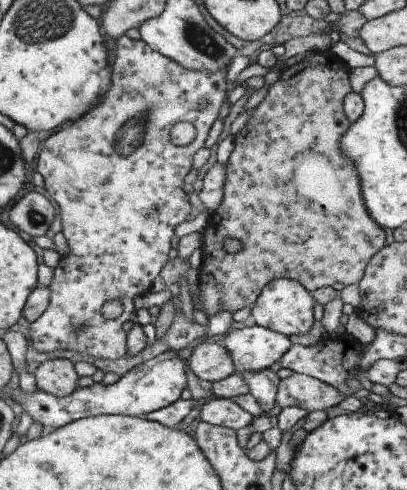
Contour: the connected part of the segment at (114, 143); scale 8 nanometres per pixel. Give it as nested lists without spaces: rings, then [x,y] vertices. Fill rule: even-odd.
[[[122,34],[116,41],[114,47],[114,61],[111,66],[112,75],[110,75],[110,87],[106,89],[102,101],[98,103],[98,107],[90,109],[88,113],[84,113],[78,121],[66,124],[57,128],[53,133],[45,135],[40,145],[40,152],[36,159],[35,172],[43,178],[43,188],[48,193],[48,197],[56,203],[60,210],[60,233],[62,233],[69,252],[59,257],[57,266],[53,269],[52,279],[48,285],[50,289],[49,301],[43,313],[28,327],[29,340],[32,349],[38,353],[49,353],[56,350],[71,350],[81,355],[88,355],[99,359],[120,359],[125,354],[126,333],[122,330],[122,323],[130,319],[134,313],[134,298],[142,296],[150,292],[151,283],[162,277],[164,267],[168,261],[168,253],[170,251],[170,237],[172,237],[172,229],[176,223],[185,221],[186,216],[190,212],[190,204],[188,197],[182,191],[182,182],[184,176],[192,169],[192,158],[194,154],[203,147],[208,130],[212,127],[212,123],[218,117],[220,105],[222,105],[226,97],[225,76],[223,71],[214,71],[214,73],[202,73],[202,71],[190,71],[190,69],[182,69],[178,63],[172,63],[170,59],[166,59],[163,55],[152,51],[148,45],[142,40],[132,40]],[[180,121],[188,121],[194,125],[196,135],[194,139],[184,145],[184,147],[176,147],[170,143],[168,131],[170,127]],[[110,299],[118,299],[122,305],[122,312],[114,319],[104,319],[100,309],[106,301]]]

